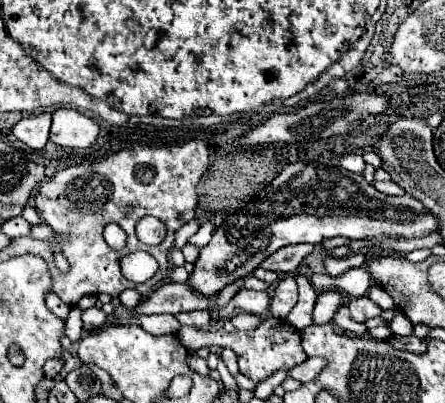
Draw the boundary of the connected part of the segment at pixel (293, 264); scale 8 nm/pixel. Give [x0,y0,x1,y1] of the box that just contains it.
[261,244,313,273]

